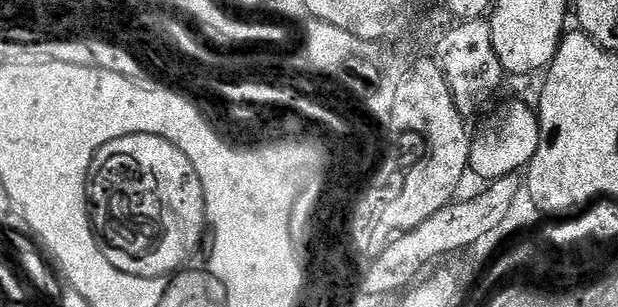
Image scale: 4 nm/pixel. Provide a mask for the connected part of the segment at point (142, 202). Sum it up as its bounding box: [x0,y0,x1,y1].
[84,130,216,280]

